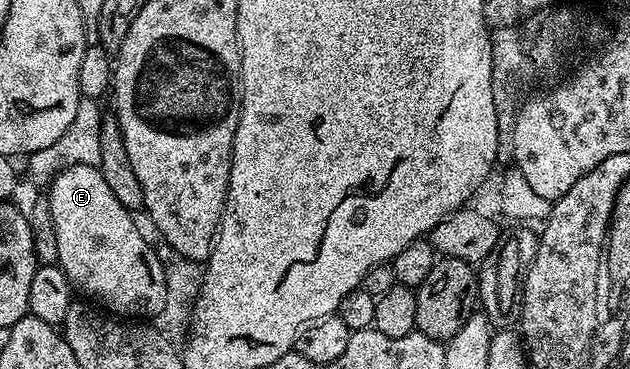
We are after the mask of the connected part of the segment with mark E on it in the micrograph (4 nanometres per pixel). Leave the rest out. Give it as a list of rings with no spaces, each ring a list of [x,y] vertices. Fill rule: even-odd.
[[[69,164],[51,177],[45,199],[53,214],[57,230],[57,263],[72,285],[91,296],[99,296],[98,303],[106,311],[120,318],[155,318],[163,311],[167,301],[167,275],[163,263],[157,258],[152,241],[146,240],[135,225],[136,217],[127,211],[109,190],[94,164]]]

